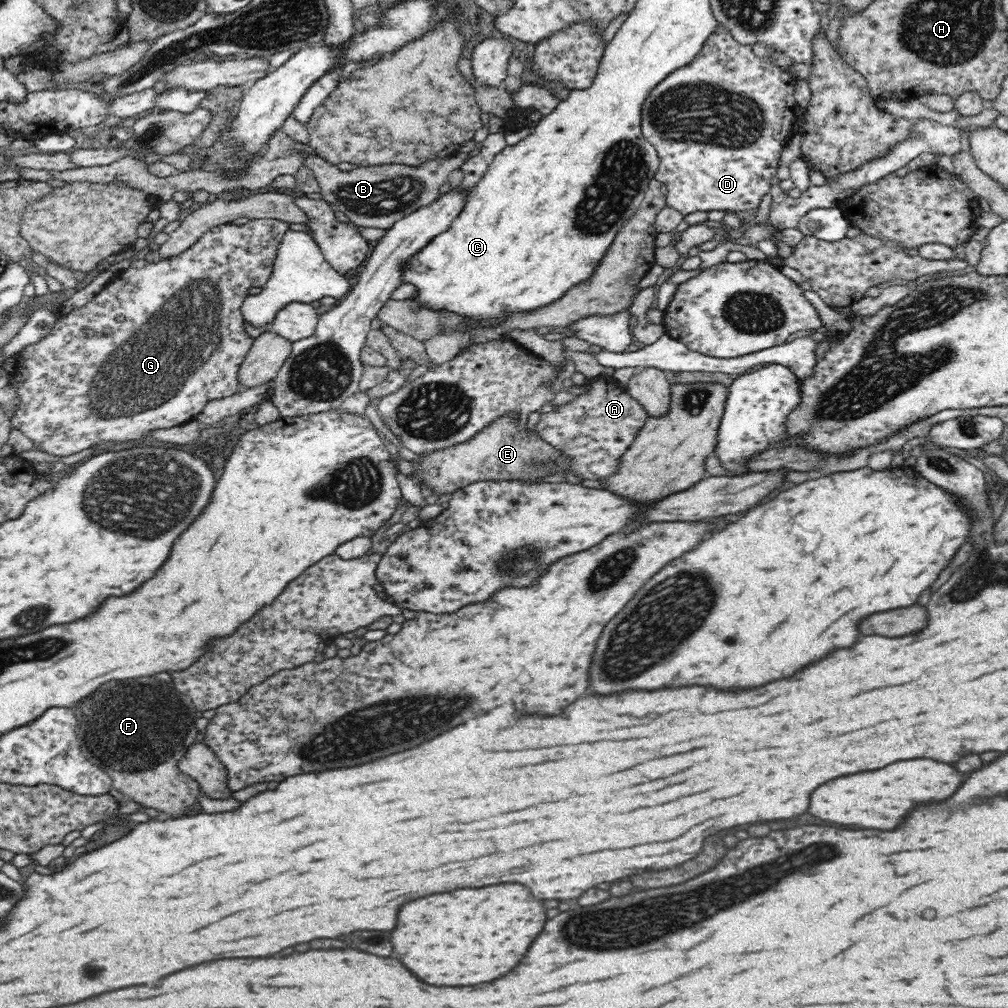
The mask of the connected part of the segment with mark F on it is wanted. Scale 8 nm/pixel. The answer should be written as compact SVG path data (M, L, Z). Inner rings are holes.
M142 676L134 680L114 680L102 684L96 692L92 692L92 696L86 696L72 709L77 718L76 733L83 756L112 778L116 795L126 794L141 806L156 808L170 818L193 814L199 810L198 798L202 790L198 782L184 774L178 766L188 747L196 743L198 734L198 709L190 697L178 692L170 682Z

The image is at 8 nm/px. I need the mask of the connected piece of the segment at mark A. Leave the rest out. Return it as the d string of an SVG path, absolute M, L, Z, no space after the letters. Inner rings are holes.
M606 375L586 378L586 393L568 404L540 413L533 430L537 435L569 458L569 472L581 480L599 480L618 472L622 454L630 448L638 431L649 417L644 407L630 393Z

